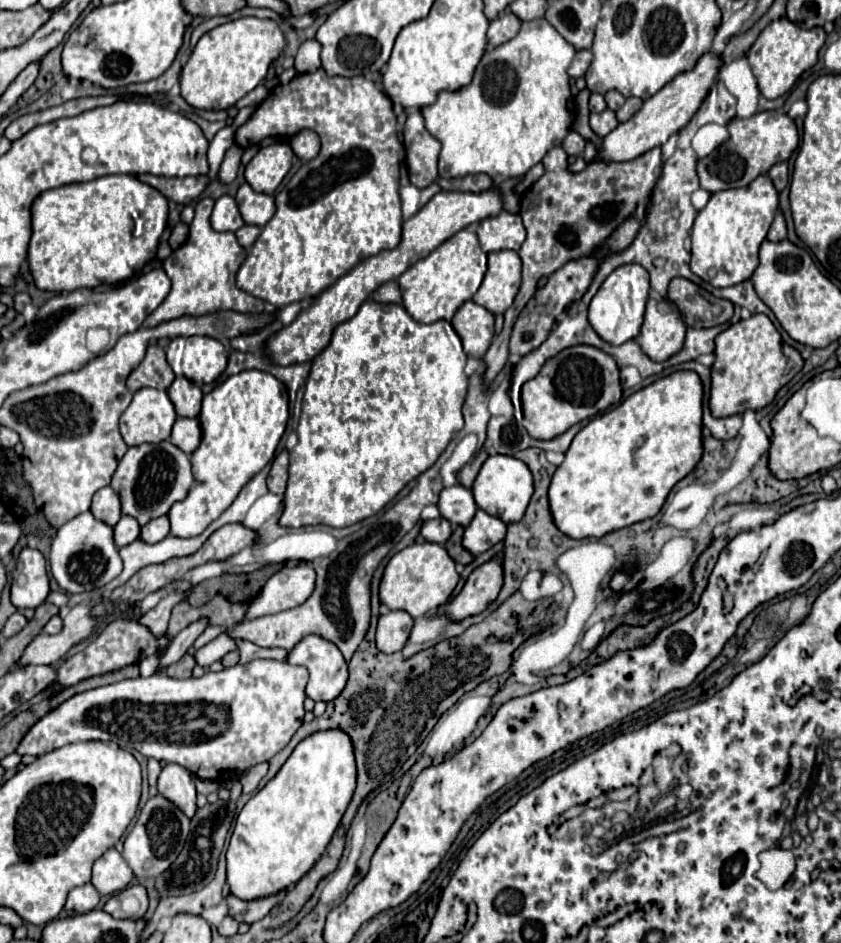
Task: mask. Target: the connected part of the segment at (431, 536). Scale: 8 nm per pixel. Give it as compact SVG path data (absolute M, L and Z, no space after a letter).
M438 517L438 519L432 519L432 521L424 521L422 529L420 529L420 535L426 541L438 543L438 545L444 545L448 541L450 533L452 533L452 527L444 517Z

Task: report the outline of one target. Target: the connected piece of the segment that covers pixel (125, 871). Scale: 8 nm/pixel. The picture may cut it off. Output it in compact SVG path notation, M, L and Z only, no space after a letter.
M112 847L102 857L96 859L92 867L92 885L100 895L114 895L132 881L132 869L124 861L124 857Z

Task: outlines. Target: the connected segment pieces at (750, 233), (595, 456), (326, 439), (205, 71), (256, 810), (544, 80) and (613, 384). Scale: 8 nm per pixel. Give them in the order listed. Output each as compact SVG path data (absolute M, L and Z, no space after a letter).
M768 175L756 177L748 187L712 193L708 205L698 211L692 227L690 269L712 287L730 287L750 279L758 267L758 247L766 239L778 209L778 191Z
M676 371L632 393L616 409L594 417L572 439L564 463L556 469L548 489L550 511L556 527L572 539L604 537L616 529L654 517L670 489L684 479L702 457L702 397L704 389L694 371Z
M364 301L352 319L340 323L334 329L332 341L328 343L328 347L320 355L316 355L312 361L312 369L306 381L304 399L302 399L302 413L300 413L298 427L296 427L298 443L290 453L290 477L288 477L288 487L284 493L284 511L278 523L282 527L306 527L306 525L348 527L384 509L384 505L390 503L408 481L416 479L420 473L424 473L428 467L436 463L436 459L446 449L454 433L458 433L464 427L462 405L464 405L464 397L468 389L468 377L464 373L466 359L468 357L462 349L462 341L448 321L436 321L436 323L424 325L424 323L414 321L402 305L382 305L376 301Z
M240 17L204 33L196 43L180 75L180 95L192 107L220 111L236 105L268 73L268 67L284 51L284 33L272 19Z
M340 729L316 731L302 739L282 769L238 813L226 851L232 895L258 899L298 883L320 859L356 787L350 735Z
M546 19L526 21L514 39L484 53L470 85L458 91L440 91L438 99L422 109L428 133L442 145L438 161L440 177L458 179L486 173L500 185L506 179L524 175L540 163L552 147L560 145L574 123L574 99L570 95L568 77L574 55L576 49Z
M574 345L548 359L540 373L522 385L522 425L532 439L554 439L572 425L600 415L622 399L616 361L590 345Z

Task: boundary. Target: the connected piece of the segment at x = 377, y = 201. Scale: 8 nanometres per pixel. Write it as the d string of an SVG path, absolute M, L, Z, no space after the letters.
M318 69L314 73L302 73L290 83L276 85L270 91L270 95L256 107L252 117L242 127L238 127L236 145L246 149L266 137L292 137L302 129L312 129L322 139L322 151L312 161L304 163L304 167L294 173L284 189L274 195L276 213L262 227L260 237L256 239L252 251L236 275L236 285L242 291L280 309L290 303L316 297L360 261L378 255L384 249L394 249L400 243L402 211L398 195L398 151L402 149L402 143L398 141L394 127L396 115L392 111L392 101L384 91L364 77L328 77L324 69Z

